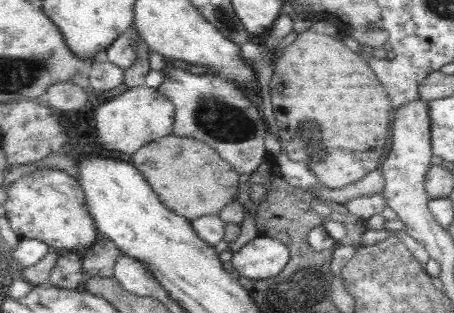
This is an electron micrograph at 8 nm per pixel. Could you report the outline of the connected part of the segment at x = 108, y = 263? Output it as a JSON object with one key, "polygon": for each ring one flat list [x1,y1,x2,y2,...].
{"polygon":[[103,237,101,240,97,240,93,247,83,253,86,279,97,275,114,276,115,265,122,254,122,251,111,239]]}

